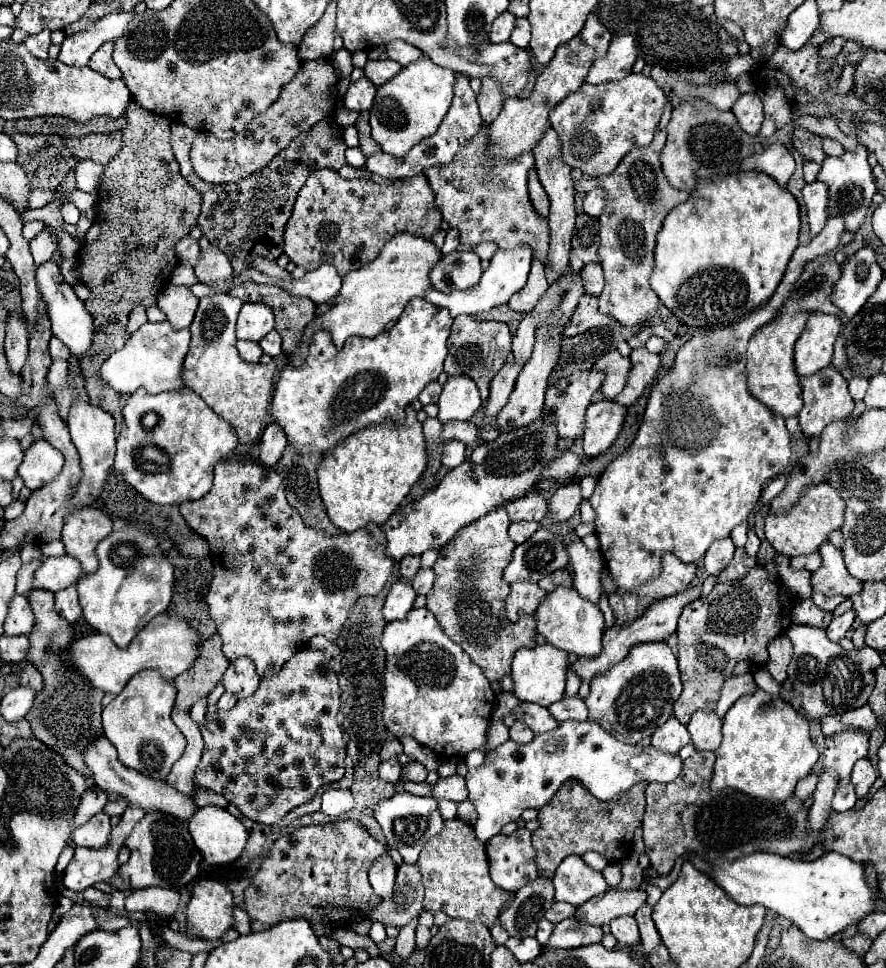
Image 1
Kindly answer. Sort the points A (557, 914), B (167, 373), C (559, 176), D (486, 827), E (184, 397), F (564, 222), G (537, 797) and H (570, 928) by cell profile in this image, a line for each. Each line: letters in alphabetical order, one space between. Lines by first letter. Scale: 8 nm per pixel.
A
B
C F
D G
E
H

